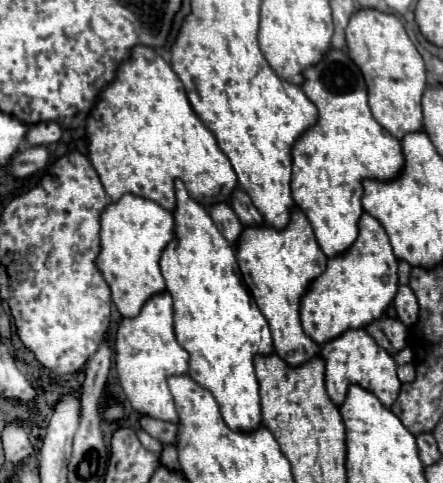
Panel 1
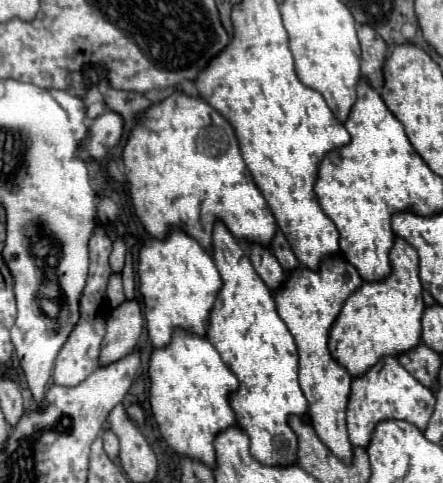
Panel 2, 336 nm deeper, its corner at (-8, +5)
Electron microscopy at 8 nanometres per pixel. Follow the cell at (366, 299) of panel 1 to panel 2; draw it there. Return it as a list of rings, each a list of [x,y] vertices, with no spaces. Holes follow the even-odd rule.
[[[396,237],[390,251],[390,265],[392,271],[386,279],[366,281],[346,299],[328,335],[328,349],[332,357],[354,377],[364,375],[366,369],[370,369],[382,355],[398,355],[420,343],[424,301],[416,249],[404,239]]]

